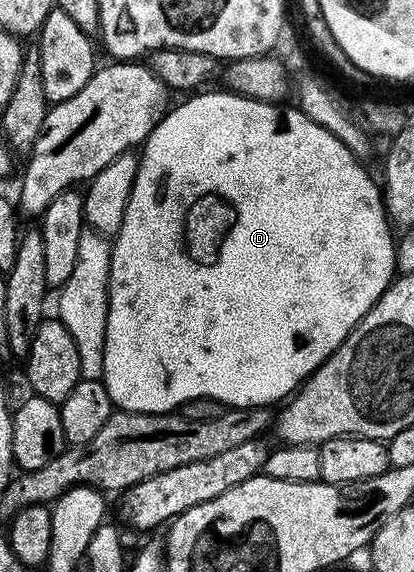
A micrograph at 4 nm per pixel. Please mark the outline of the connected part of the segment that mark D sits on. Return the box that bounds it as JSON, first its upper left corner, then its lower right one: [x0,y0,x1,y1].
[103,90,397,412]

